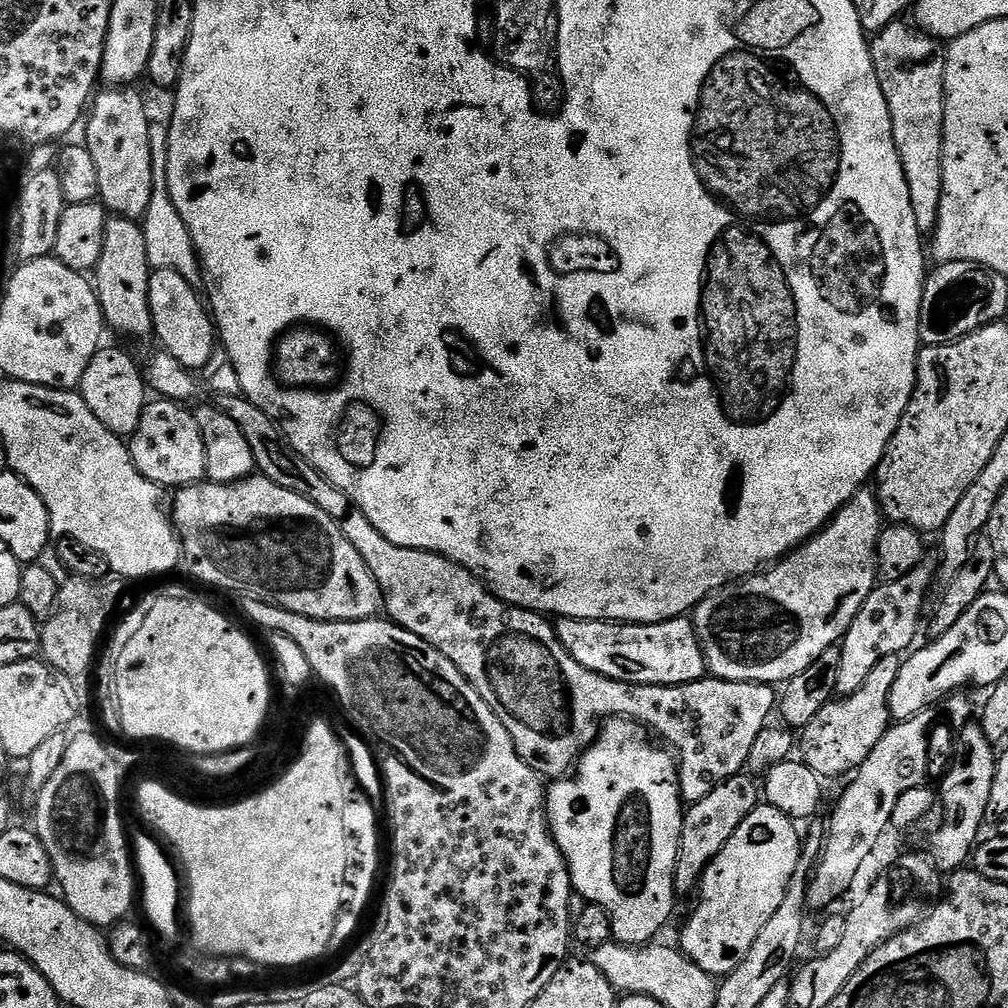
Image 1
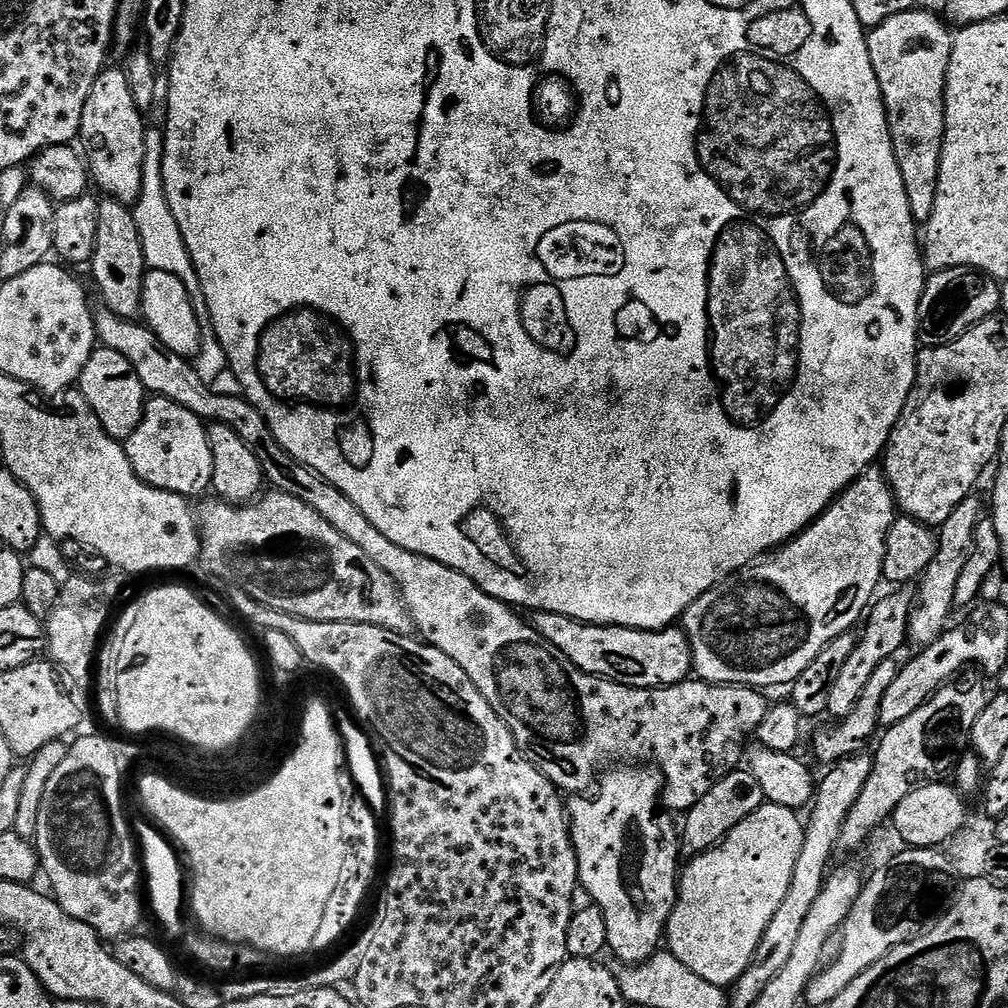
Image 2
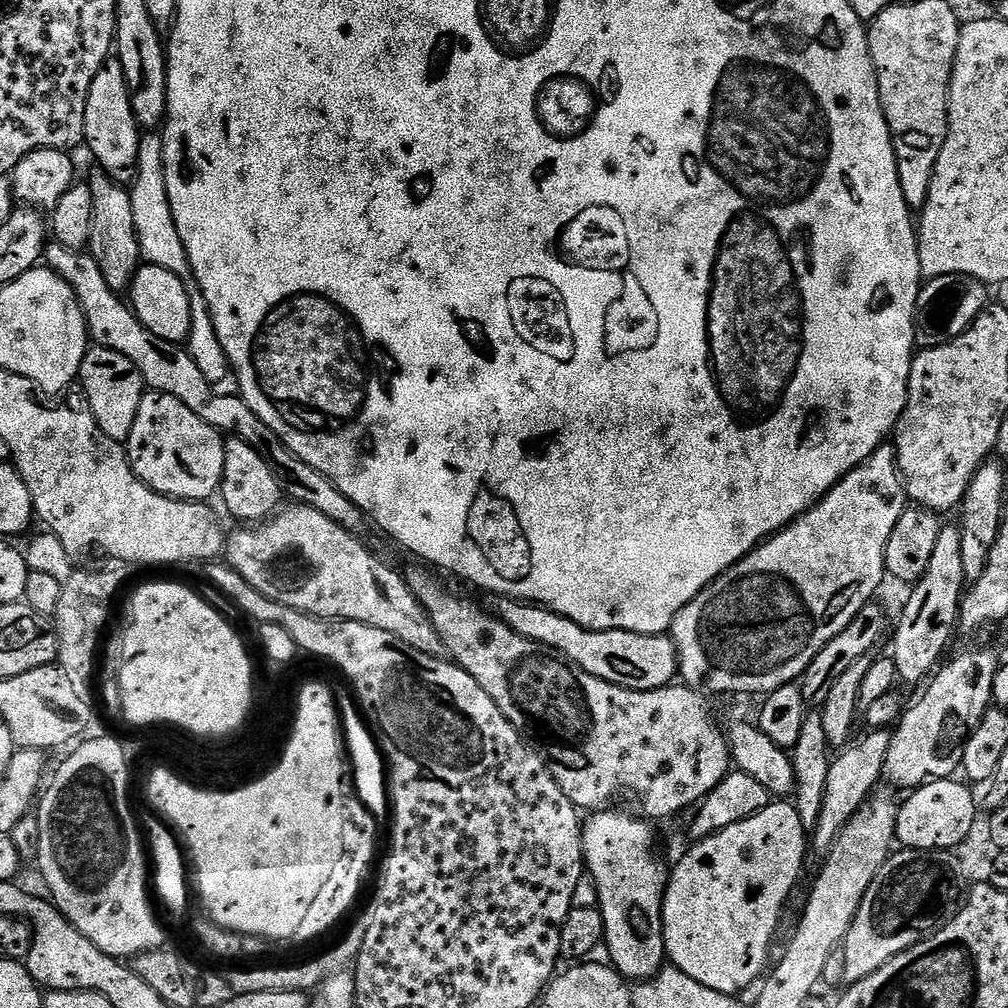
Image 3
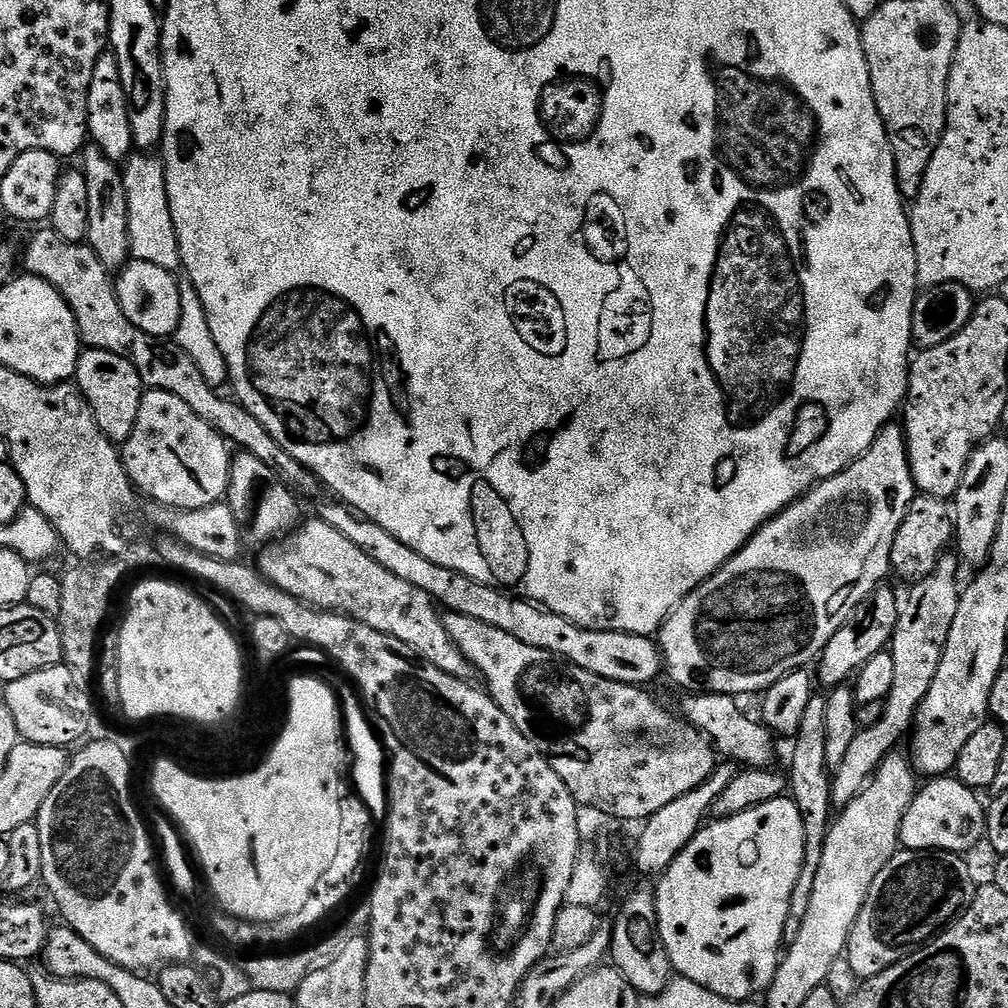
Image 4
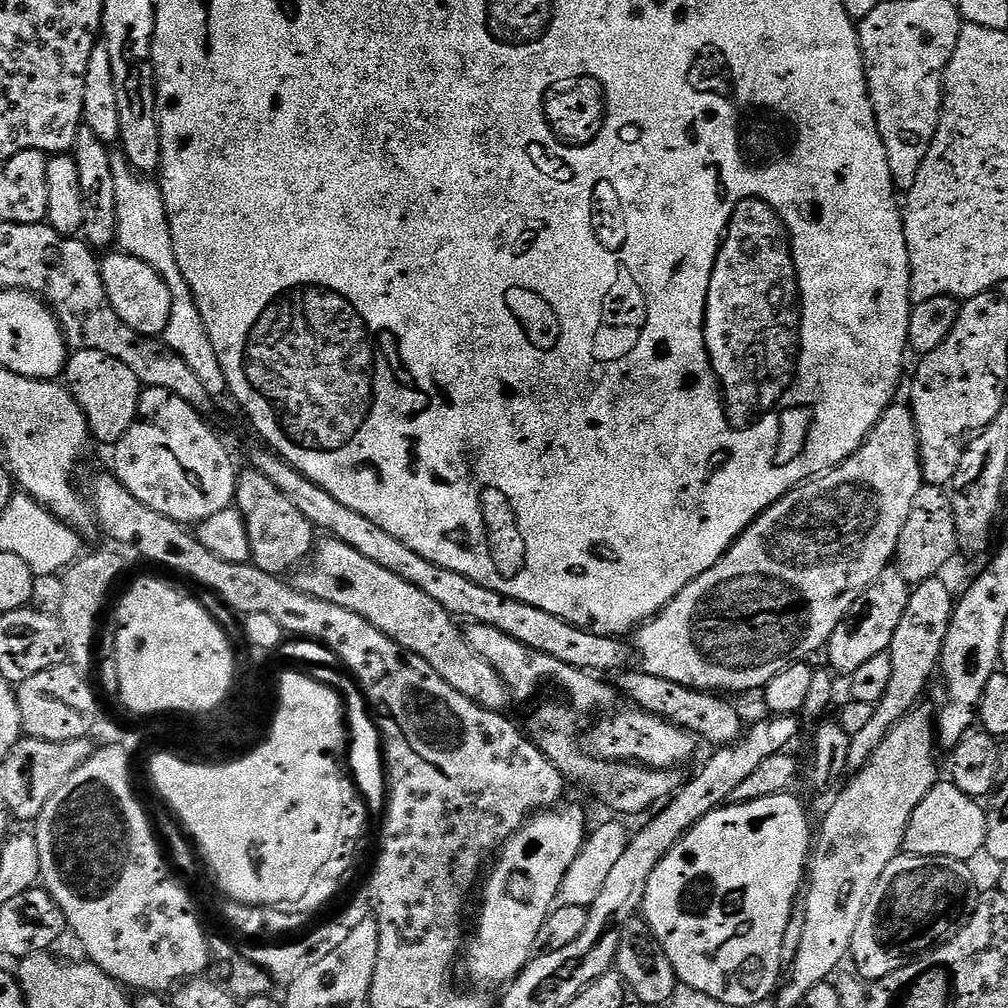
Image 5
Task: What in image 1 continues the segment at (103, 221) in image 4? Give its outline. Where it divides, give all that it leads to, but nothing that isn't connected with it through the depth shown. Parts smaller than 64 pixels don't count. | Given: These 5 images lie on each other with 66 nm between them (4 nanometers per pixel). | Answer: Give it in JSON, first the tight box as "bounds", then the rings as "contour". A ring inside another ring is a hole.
{"bounds":[94,215,152,340],"contour":[[[109,215],[106,222],[106,242],[102,246],[102,258],[98,258],[98,266],[94,273],[94,287],[96,297],[100,303],[100,309],[104,315],[105,325],[124,336],[133,336],[140,340],[143,336],[151,337],[152,315],[150,314],[150,278],[152,272],[148,267],[146,258],[146,242],[144,241],[144,229],[137,221],[121,216]]]}

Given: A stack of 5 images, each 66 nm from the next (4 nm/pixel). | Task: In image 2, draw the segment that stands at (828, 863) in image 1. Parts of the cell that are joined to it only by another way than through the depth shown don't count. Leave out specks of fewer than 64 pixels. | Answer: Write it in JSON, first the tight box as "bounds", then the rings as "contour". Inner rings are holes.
{"bounds":[839,675,989,852],"contour":[[[961,675],[944,684],[938,691],[929,696],[928,701],[910,718],[902,718],[893,728],[887,729],[879,737],[880,745],[872,756],[872,769],[866,786],[862,786],[862,794],[858,794],[858,802],[846,818],[840,834],[839,851],[856,852],[872,836],[872,831],[880,823],[887,821],[892,811],[910,794],[913,788],[921,784],[938,784],[944,776],[953,771],[956,761],[965,755],[972,739],[974,722],[978,722],[978,714],[988,705],[989,693],[984,693],[981,677]]]}

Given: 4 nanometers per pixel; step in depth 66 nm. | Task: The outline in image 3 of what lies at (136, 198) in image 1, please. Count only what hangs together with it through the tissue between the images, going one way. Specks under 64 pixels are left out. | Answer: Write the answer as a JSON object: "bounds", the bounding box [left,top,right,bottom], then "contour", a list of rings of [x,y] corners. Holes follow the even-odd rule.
{"bounds":[84,58,142,186],"contour":[[[109,58],[94,74],[94,82],[90,82],[90,94],[86,98],[86,114],[84,115],[84,139],[92,156],[97,160],[99,171],[106,173],[120,184],[128,186],[136,179],[138,166],[138,150],[142,129],[134,118],[134,110],[130,106],[130,94],[126,86],[126,74],[122,70],[119,58]]]}

